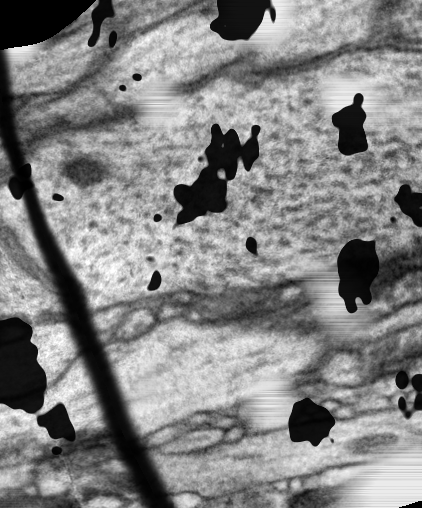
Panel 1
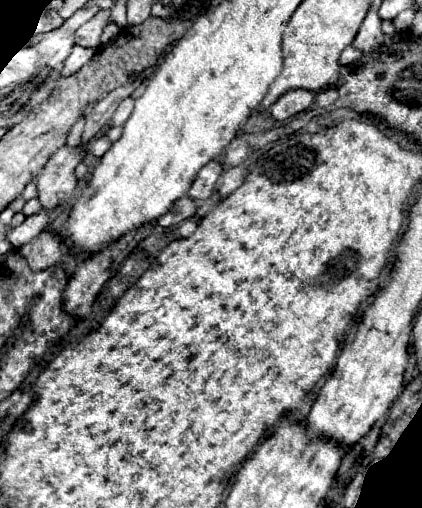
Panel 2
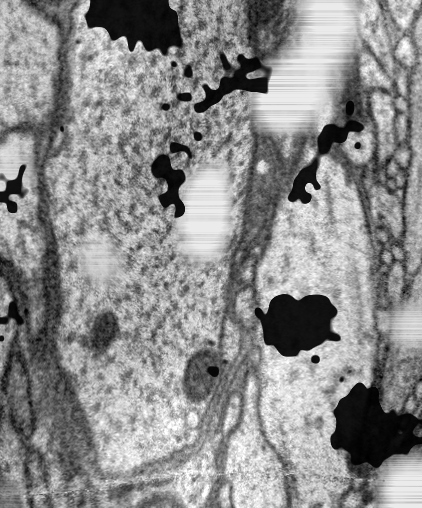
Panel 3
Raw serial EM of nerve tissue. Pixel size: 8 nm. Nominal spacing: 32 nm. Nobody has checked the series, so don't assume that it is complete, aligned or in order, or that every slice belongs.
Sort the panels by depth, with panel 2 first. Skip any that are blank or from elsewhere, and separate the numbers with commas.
2, 1, 3

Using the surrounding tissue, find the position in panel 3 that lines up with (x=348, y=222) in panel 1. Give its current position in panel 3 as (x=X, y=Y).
(x=222, y=113)

